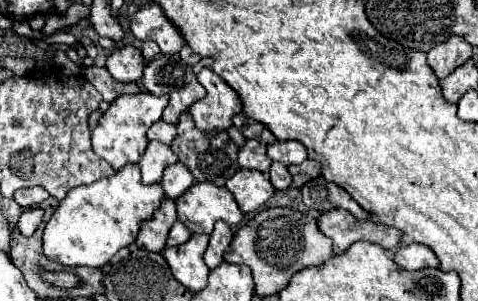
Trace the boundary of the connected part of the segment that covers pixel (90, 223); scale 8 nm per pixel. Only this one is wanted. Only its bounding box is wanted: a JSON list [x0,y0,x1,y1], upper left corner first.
[43,163,165,267]

